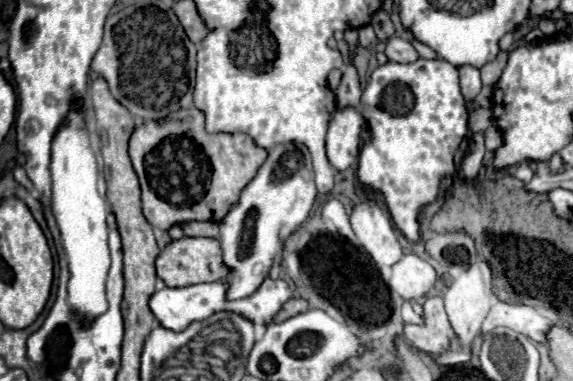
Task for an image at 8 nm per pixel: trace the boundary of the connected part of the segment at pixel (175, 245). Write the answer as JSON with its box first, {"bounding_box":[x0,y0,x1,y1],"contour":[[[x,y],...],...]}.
{"bounding_box":[156,237,230,287],"contour":[[[182,237],[182,239],[170,241],[156,259],[156,271],[158,271],[158,277],[168,287],[220,281],[222,277],[230,273],[230,269],[222,261],[222,249],[220,249],[218,239],[194,239],[194,237]]]}

